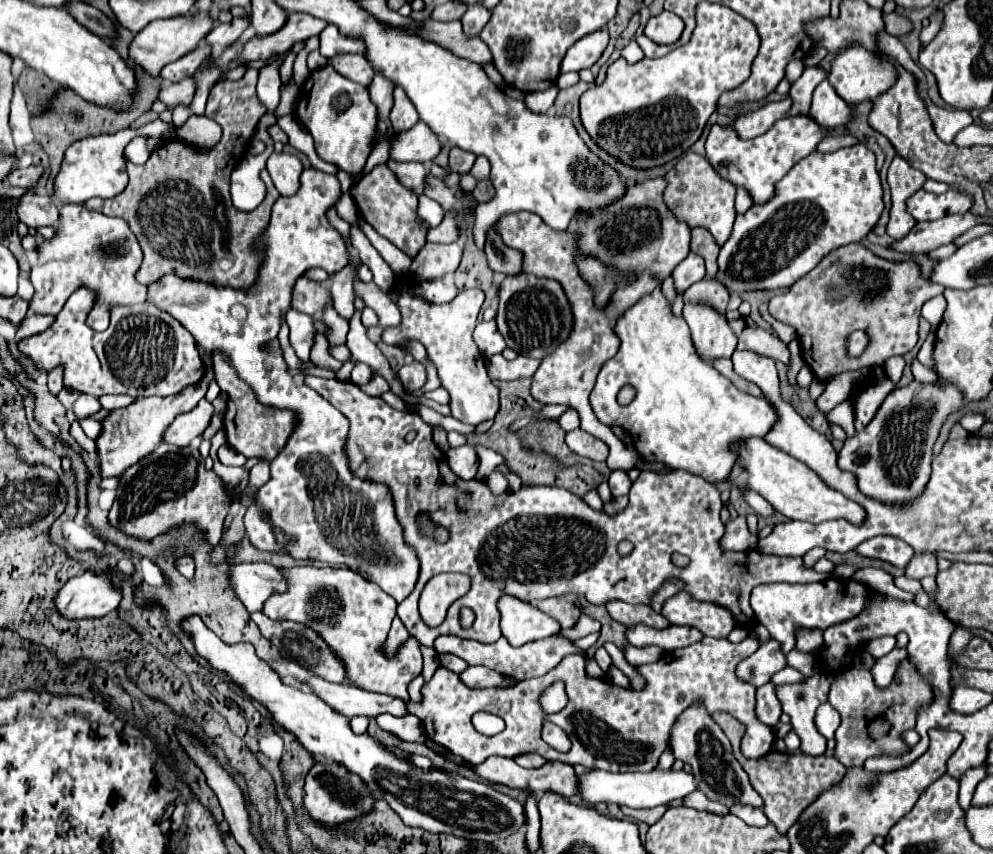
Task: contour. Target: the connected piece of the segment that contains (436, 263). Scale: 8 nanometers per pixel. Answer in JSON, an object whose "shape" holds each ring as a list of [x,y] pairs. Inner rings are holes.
{"shape":[[[427,242],[419,254],[413,258],[411,264],[411,276],[413,280],[429,280],[429,278],[441,278],[449,272],[455,272],[455,268],[461,262],[463,246],[461,242],[453,244],[431,244]]]}

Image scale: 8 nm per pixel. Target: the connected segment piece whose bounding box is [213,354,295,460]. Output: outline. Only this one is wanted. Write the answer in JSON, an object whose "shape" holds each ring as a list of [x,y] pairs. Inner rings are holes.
{"shape":[[[215,354],[213,370],[215,370],[217,384],[221,386],[221,390],[225,390],[229,394],[227,412],[225,412],[225,418],[223,418],[227,444],[233,450],[237,450],[239,454],[243,454],[245,458],[263,456],[267,460],[273,460],[273,456],[277,456],[277,452],[285,446],[285,440],[289,438],[289,434],[293,430],[295,416],[289,410],[279,410],[279,408],[273,408],[273,406],[259,404],[253,390],[243,380],[239,380],[237,372],[229,366],[227,358]]]}

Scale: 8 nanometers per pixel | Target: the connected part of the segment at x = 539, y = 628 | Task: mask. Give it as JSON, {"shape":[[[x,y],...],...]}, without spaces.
{"shape":[[[511,594],[499,598],[501,612],[501,634],[509,644],[519,646],[539,638],[549,638],[561,630],[559,622],[533,608],[531,602],[523,602]]]}

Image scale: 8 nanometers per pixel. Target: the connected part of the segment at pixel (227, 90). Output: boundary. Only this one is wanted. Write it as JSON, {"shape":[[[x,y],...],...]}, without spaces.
{"shape":[[[249,68],[241,80],[217,82],[211,88],[205,116],[219,122],[219,126],[223,128],[223,136],[209,152],[197,152],[191,144],[185,144],[183,140],[177,140],[177,138],[167,140],[157,150],[151,152],[151,156],[145,164],[133,164],[131,160],[125,158],[129,182],[121,194],[117,194],[115,198],[109,198],[109,200],[91,198],[91,200],[83,202],[85,208],[99,210],[103,214],[119,216],[119,218],[127,220],[131,232],[135,232],[139,246],[143,248],[143,264],[141,264],[139,272],[135,274],[135,278],[141,280],[141,284],[151,284],[167,272],[177,274],[177,276],[217,282],[217,284],[225,284],[225,286],[233,286],[233,288],[249,288],[255,282],[261,256],[259,254],[255,256],[255,252],[251,250],[251,244],[259,236],[259,232],[263,232],[267,228],[269,218],[271,218],[271,208],[273,208],[275,200],[279,198],[279,192],[275,190],[269,174],[265,170],[261,170],[261,180],[267,186],[267,194],[265,194],[265,200],[253,212],[233,212],[233,204],[231,204],[231,196],[229,196],[231,166],[235,166],[245,156],[249,142],[255,136],[257,124],[259,124],[261,116],[265,114],[265,106],[261,104],[261,100],[257,98],[257,92],[255,92],[255,84],[257,84],[257,70]]]}

